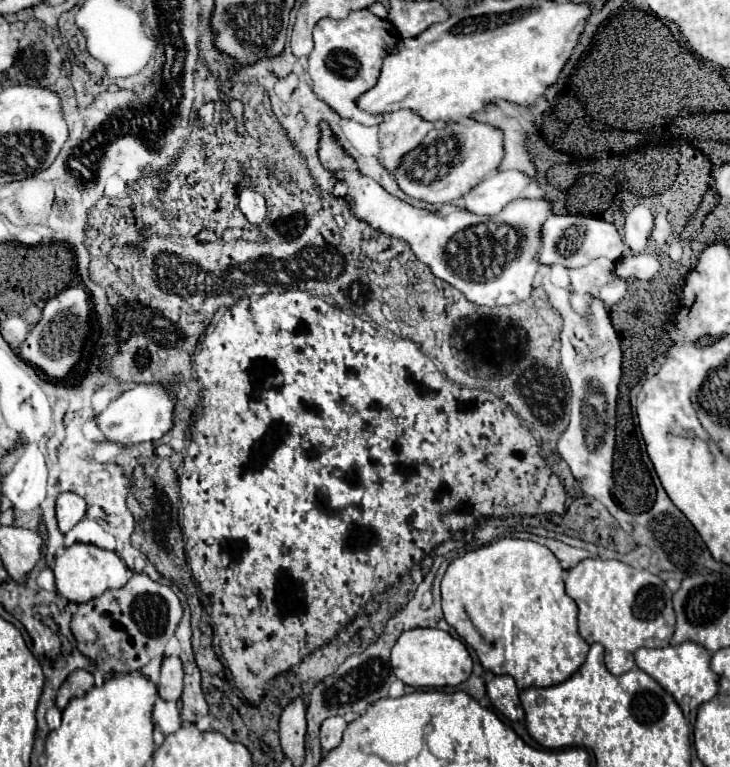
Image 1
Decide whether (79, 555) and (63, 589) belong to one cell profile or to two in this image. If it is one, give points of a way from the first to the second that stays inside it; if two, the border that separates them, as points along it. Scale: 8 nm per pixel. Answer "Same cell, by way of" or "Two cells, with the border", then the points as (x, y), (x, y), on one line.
Same cell, by way of (78, 574)

